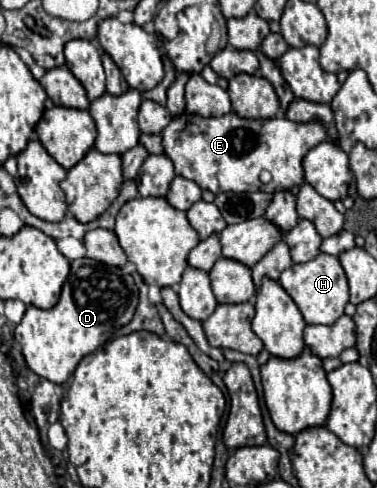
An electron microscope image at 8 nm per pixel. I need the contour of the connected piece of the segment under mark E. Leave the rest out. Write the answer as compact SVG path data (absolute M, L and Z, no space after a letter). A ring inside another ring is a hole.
M192 113L178 115L170 121L170 125L162 131L162 147L164 155L172 159L176 175L190 179L200 185L200 189L216 193L252 193L252 191L266 191L266 193L276 193L276 191L286 191L290 187L302 185L304 181L304 171L302 171L302 159L304 155L316 147L318 143L326 141L326 129L320 123L294 123L286 117L274 117L266 121L258 119L242 119L236 113L228 113L222 117L200 117ZM268 171L270 181L262 181L260 175Z

